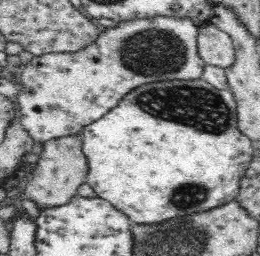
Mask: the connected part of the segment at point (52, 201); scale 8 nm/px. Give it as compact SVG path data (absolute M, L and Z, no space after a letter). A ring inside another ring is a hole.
M67 136L59 140L51 140L45 144L45 150L41 154L39 166L27 182L25 190L21 192L21 200L31 200L41 212L43 210L55 210L59 206L67 206L75 196L79 196L79 186L87 182L87 160L81 154L81 138Z

